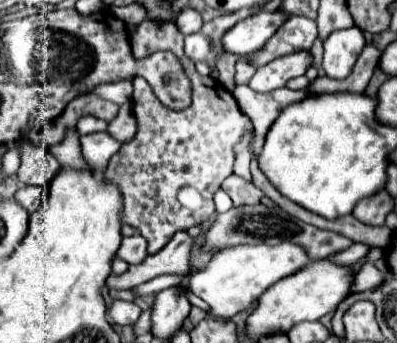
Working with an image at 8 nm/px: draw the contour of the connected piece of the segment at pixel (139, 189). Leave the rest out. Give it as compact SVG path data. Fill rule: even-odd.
M147 19L137 25L137 31L131 39L131 51L135 59L143 59L155 51L175 53L193 83L193 103L187 109L171 111L155 97L149 83L135 75L133 109L139 129L135 139L125 143L111 157L103 173L103 179L115 183L121 191L121 221L135 227L147 239L147 253L161 251L177 231L211 219L215 213L213 195L221 187L223 179L233 171L233 145L247 129L251 131L251 121L239 117L243 113L239 111L233 95L213 77L207 79L197 73L195 63L191 63L183 51L183 37L185 35L175 27L175 23L157 23ZM199 85L205 85L205 89L197 89ZM185 185L195 187L203 195L203 207L199 211L187 211L187 207L181 207L177 201L177 191Z

